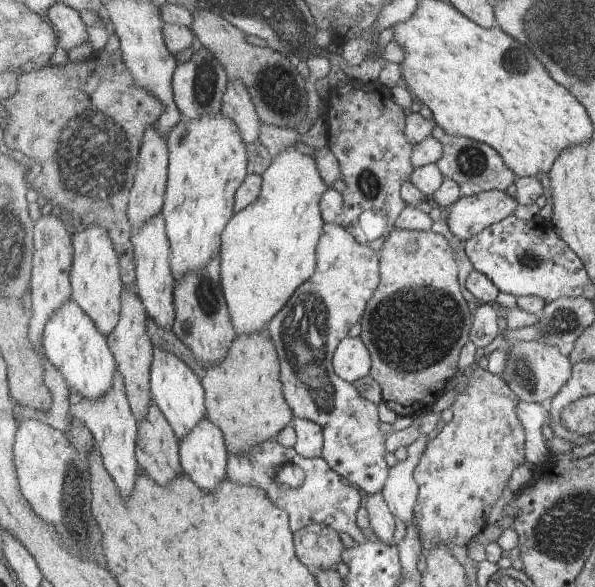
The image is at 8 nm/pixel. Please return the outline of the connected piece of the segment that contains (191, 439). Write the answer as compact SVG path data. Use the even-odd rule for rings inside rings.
M205 416L185 438L180 438L180 455L185 474L205 490L217 490L228 478L228 444L223 430Z

